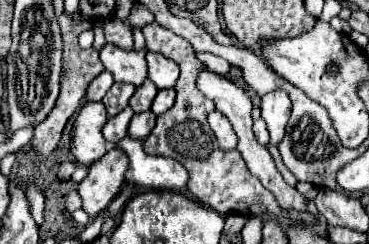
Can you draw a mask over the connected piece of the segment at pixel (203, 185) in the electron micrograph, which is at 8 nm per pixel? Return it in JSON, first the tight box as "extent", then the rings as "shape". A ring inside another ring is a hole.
{"extent":[141,21,313,223],"shape":[[[157,21],[145,25],[141,31],[147,39],[147,51],[159,51],[159,53],[171,57],[181,67],[181,77],[175,85],[175,91],[177,91],[175,105],[167,113],[157,117],[157,123],[155,123],[151,135],[145,139],[147,153],[173,157],[181,165],[185,165],[185,169],[189,171],[189,187],[187,189],[195,197],[203,195],[203,203],[221,215],[227,215],[231,211],[247,215],[247,209],[249,209],[249,215],[265,215],[267,213],[271,217],[287,217],[289,223],[297,223],[297,221],[311,223],[313,217],[309,213],[283,211],[277,205],[275,195],[271,191],[267,191],[257,177],[251,175],[251,171],[247,169],[239,151],[227,151],[227,149],[219,147],[219,143],[207,123],[207,115],[215,109],[215,103],[211,99],[207,99],[197,89],[197,75],[205,69],[205,65],[195,57],[195,49],[189,45],[189,41],[175,35],[171,29],[159,25]]]}

